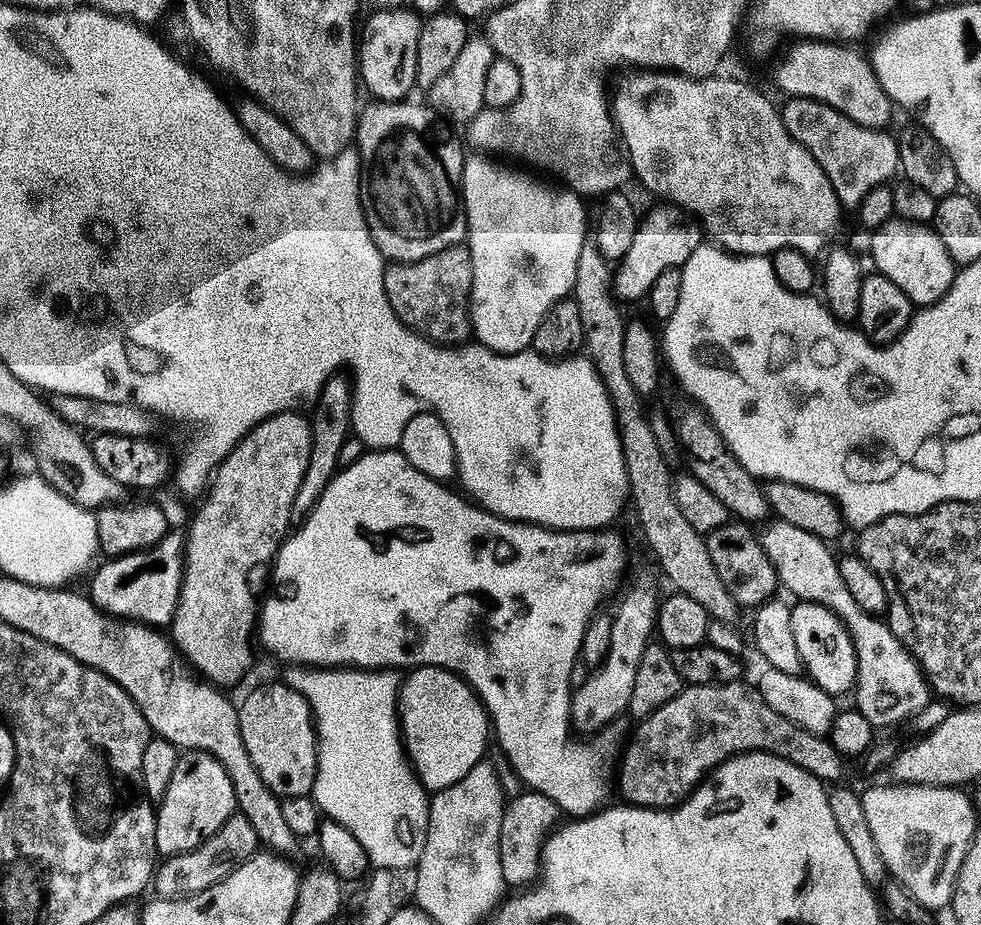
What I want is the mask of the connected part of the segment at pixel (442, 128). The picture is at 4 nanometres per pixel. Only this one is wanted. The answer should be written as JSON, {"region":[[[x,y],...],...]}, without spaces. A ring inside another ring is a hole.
{"region":[[[376,100],[368,103],[361,107],[354,144],[360,153],[362,169],[360,205],[374,246],[378,248],[385,261],[405,264],[420,261],[422,258],[433,256],[455,244],[463,243],[467,239],[468,220],[467,215],[462,212],[456,215],[442,230],[438,230],[426,238],[404,236],[393,229],[407,226],[407,218],[400,216],[400,208],[406,207],[407,204],[424,204],[428,210],[435,209],[437,205],[434,203],[434,194],[438,198],[438,206],[459,203],[464,183],[466,151],[464,152],[455,130],[452,129],[455,127],[439,114],[434,118],[432,126],[426,130],[418,130],[420,126],[394,126],[386,134],[382,134],[382,140],[378,142],[378,146],[374,150],[374,134],[376,136],[380,134],[378,126],[388,124],[388,110],[414,110],[414,102]],[[377,204],[392,204],[388,208],[389,226]]]}

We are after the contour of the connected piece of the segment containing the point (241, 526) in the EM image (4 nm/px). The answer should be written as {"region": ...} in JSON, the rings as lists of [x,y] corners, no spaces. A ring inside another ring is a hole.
{"region":[[[296,410],[280,412],[257,424],[216,469],[203,497],[204,505],[197,510],[192,525],[186,528],[184,577],[176,613],[172,615],[170,640],[175,651],[183,659],[185,656],[205,681],[216,686],[238,683],[252,664],[251,640],[258,628],[260,591],[264,583],[269,583],[270,565],[289,535],[288,523],[294,520],[294,498],[310,462],[312,425],[307,415],[300,415],[304,414]]]}

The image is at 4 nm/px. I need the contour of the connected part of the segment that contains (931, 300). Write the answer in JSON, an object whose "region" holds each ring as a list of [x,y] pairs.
{"region":[[[893,218],[881,228],[875,229],[871,236],[872,260],[876,263],[875,271],[879,275],[890,278],[890,282],[894,282],[894,286],[898,286],[898,290],[902,290],[902,294],[906,294],[906,298],[910,298],[913,305],[934,305],[948,293],[948,288],[952,284],[952,279],[955,278],[958,268],[950,258],[942,238],[938,238],[935,227],[928,224],[917,224],[911,220]]]}

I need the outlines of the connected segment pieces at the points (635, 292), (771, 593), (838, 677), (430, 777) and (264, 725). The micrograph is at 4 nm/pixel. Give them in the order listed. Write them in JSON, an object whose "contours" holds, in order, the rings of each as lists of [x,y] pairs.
{"contours":[[[[667,207],[656,208],[648,217],[640,220],[634,242],[618,262],[612,277],[612,290],[617,301],[643,301],[664,271],[683,268],[686,258],[690,258],[690,254],[694,254],[694,250],[702,243],[701,225],[683,208]]],[[[729,523],[719,532],[707,533],[706,543],[710,562],[714,562],[714,570],[718,570],[718,578],[722,578],[722,586],[726,586],[730,598],[734,598],[741,609],[755,610],[777,595],[778,579],[759,539],[755,535],[751,536],[744,528],[747,527],[743,523]]],[[[800,602],[797,608],[790,612],[790,623],[794,642],[798,646],[803,667],[807,675],[814,678],[818,687],[829,694],[844,692],[856,683],[856,654],[852,650],[850,637],[844,630],[844,625],[832,622],[832,625],[820,621],[821,605],[811,602]]],[[[416,666],[403,677],[398,701],[398,719],[406,755],[420,783],[429,793],[435,794],[458,782],[466,773],[485,759],[484,747],[490,740],[490,717],[471,687],[457,673],[438,666]]],[[[274,682],[274,684],[264,684],[261,688],[256,688],[244,701],[239,701],[238,711],[240,714],[240,733],[242,742],[246,746],[246,754],[250,754],[250,762],[254,764],[254,770],[258,770],[258,778],[266,784],[275,796],[279,796],[281,801],[298,798],[299,796],[312,795],[312,787],[316,781],[316,750],[318,741],[314,726],[306,726],[311,730],[308,732],[308,756],[294,756],[290,752],[290,744],[284,736],[284,732],[274,726],[278,716],[278,704],[282,704],[284,698],[284,682]]]]}

